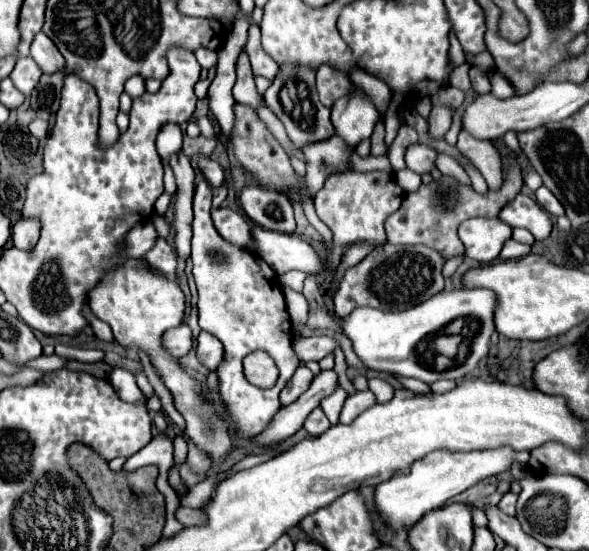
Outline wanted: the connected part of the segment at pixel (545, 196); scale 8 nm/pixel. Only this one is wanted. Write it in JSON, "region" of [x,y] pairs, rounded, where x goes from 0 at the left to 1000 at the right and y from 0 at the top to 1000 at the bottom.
{"region":[[[917,338],[917,341],[913,341],[913,370],[917,370],[927,385],[934,385],[934,388],[941,388],[941,392],[954,392],[954,388],[958,388],[954,370],[944,363],[944,356],[941,356],[927,338]]]}

